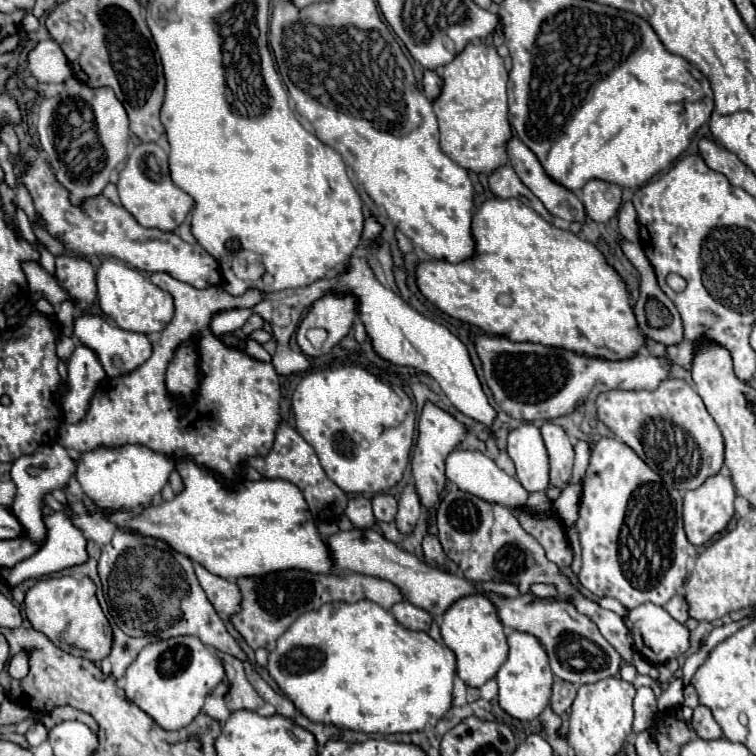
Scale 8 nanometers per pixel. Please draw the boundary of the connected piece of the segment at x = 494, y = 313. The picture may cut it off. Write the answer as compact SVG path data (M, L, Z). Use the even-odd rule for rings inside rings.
M519 199L485 201L473 217L473 237L477 245L473 259L457 265L447 261L417 265L419 291L443 313L471 323L489 335L503 335L509 341L541 343L609 361L631 359L647 345L647 339L639 331L625 281L593 243L579 239L571 231L557 229Z

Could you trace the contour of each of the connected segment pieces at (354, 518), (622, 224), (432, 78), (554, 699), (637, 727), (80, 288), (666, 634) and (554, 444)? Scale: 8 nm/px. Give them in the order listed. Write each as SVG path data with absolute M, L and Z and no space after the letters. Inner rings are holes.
M351 497L349 505L345 509L345 515L351 519L351 523L359 529L371 529L375 525L375 517L371 511L371 501L367 497Z
M631 201L623 203L623 207L619 209L619 233L627 239L627 241L637 241L637 213Z
M425 71L425 77L423 77L423 89L425 89L425 97L429 101L437 99L437 95L441 93L441 79L435 71Z
M555 679L553 695L551 695L551 709L553 709L553 713L555 715L563 715L571 707L575 695L577 695L577 689L571 683Z
M649 687L637 689L635 701L633 701L633 709L635 709L633 733L637 735L637 733L649 729L653 719L657 717L657 699L655 699L655 695L653 695L653 691Z
M59 255L57 257L57 279L59 285L77 301L93 303L97 299L97 285L95 285L95 271L85 257L71 257Z
M643 603L635 609L629 609L627 615L623 617L625 627L631 631L635 649L649 661L653 663L665 663L667 659L675 659L683 655L689 649L689 629L681 623L677 623L663 607L653 605L653 603Z
M543 423L541 427L541 435L549 453L549 477L551 477L551 485L565 485L569 481L571 475L571 467L573 467L573 445L565 433L563 427L555 425L555 423Z

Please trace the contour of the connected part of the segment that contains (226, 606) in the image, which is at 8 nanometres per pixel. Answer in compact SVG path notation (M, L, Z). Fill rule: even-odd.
M193 563L193 567L195 567L195 575L197 575L203 591L207 593L207 599L215 607L215 611L233 615L233 611L237 611L237 603L241 601L241 593L237 591L237 585L233 581L227 581L227 579L221 579L221 577L209 573L199 563Z

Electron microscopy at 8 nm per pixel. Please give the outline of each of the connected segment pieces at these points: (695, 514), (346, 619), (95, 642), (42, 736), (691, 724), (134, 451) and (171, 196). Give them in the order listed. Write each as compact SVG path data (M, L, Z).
M725 473L711 475L701 487L687 491L683 499L683 521L685 521L685 533L687 539L693 545L703 545L707 543L715 533L723 531L727 523L731 521L735 509L733 509L733 499L735 499L735 485L733 479Z
M325 603L321 609L307 611L279 639L275 651L269 653L267 671L299 713L313 723L333 725L363 733L413 733L433 727L451 707L451 691L455 677L455 655L433 641L423 631L411 631L377 603Z
M51 577L37 581L25 593L25 611L33 629L45 633L57 647L63 643L79 649L79 653L95 663L105 659L111 651L113 631L95 595L97 587L89 577Z
M35 723L35 725L25 733L25 737L27 737L29 745L31 745L31 747L35 747L35 745L39 745L39 743L47 741L49 731L45 729L45 725L43 725L43 723Z
M699 705L697 709L693 709L693 717L687 721L687 727L695 731L701 739L707 739L707 741L723 737L721 727L717 725L717 721L713 719L711 711L705 705Z
M121 445L121 447L97 447L79 455L75 477L81 483L85 495L103 511L137 509L149 505L151 499L163 489L169 473L175 467L173 457L153 451L145 445Z
M139 143L129 155L125 167L119 171L117 191L121 205L135 217L135 221L147 229L159 229L173 233L191 213L195 201L181 191L169 173L169 157L157 143Z

